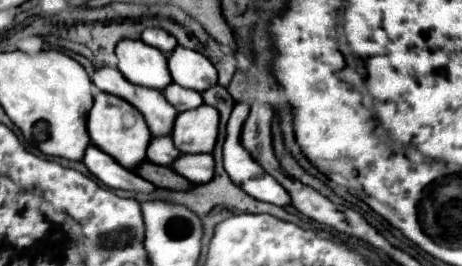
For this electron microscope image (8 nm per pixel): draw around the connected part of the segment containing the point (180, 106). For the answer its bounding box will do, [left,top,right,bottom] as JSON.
[162,84,204,112]

